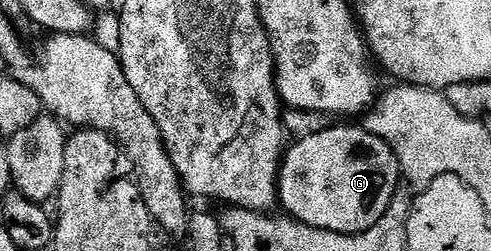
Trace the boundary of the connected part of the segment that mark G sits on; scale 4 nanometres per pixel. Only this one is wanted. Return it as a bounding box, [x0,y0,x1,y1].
[277,125,401,235]

